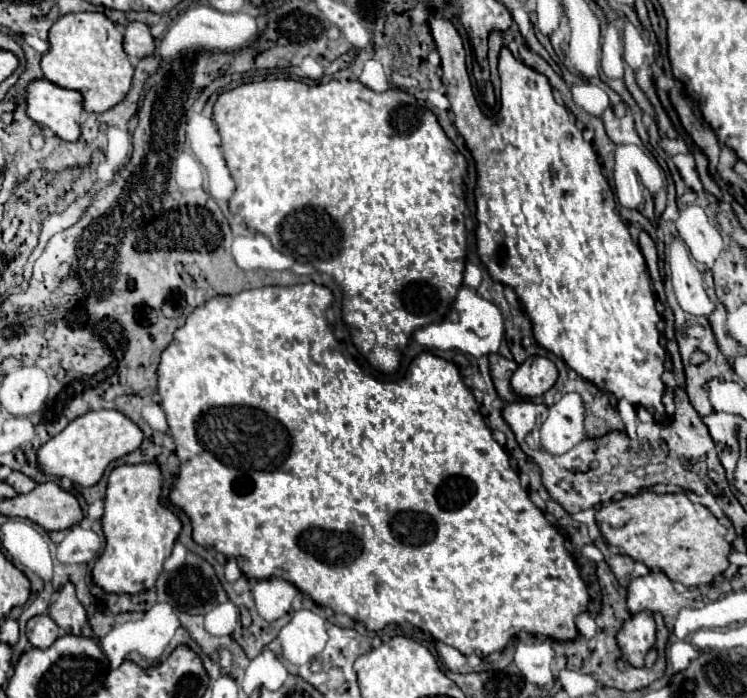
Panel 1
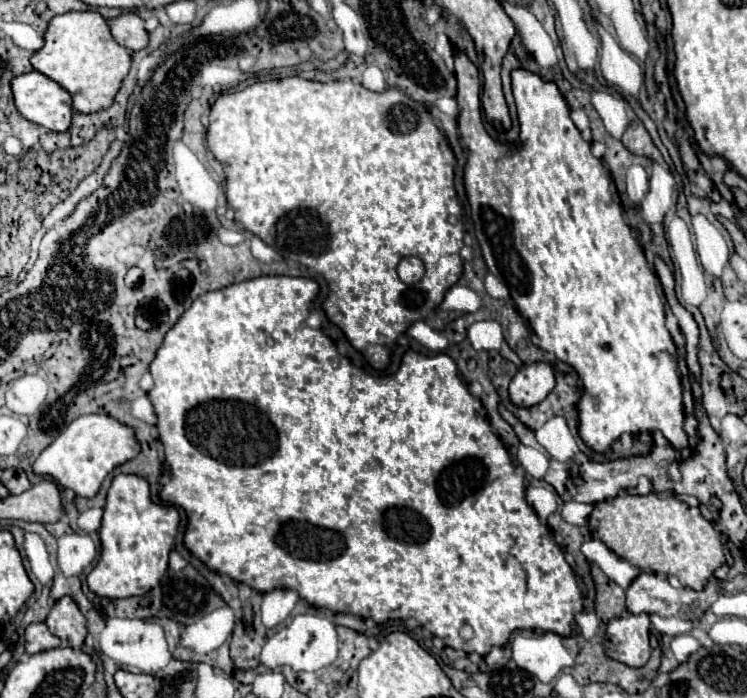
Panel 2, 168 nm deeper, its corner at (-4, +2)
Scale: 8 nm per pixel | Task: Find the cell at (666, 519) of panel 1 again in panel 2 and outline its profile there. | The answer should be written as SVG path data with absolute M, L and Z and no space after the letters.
M618 496L598 502L588 516L592 538L602 540L614 554L628 560L632 566L648 572L676 576L682 586L702 590L706 580L718 566L726 562L720 542L720 532L700 516L698 508L676 500L674 496Z

